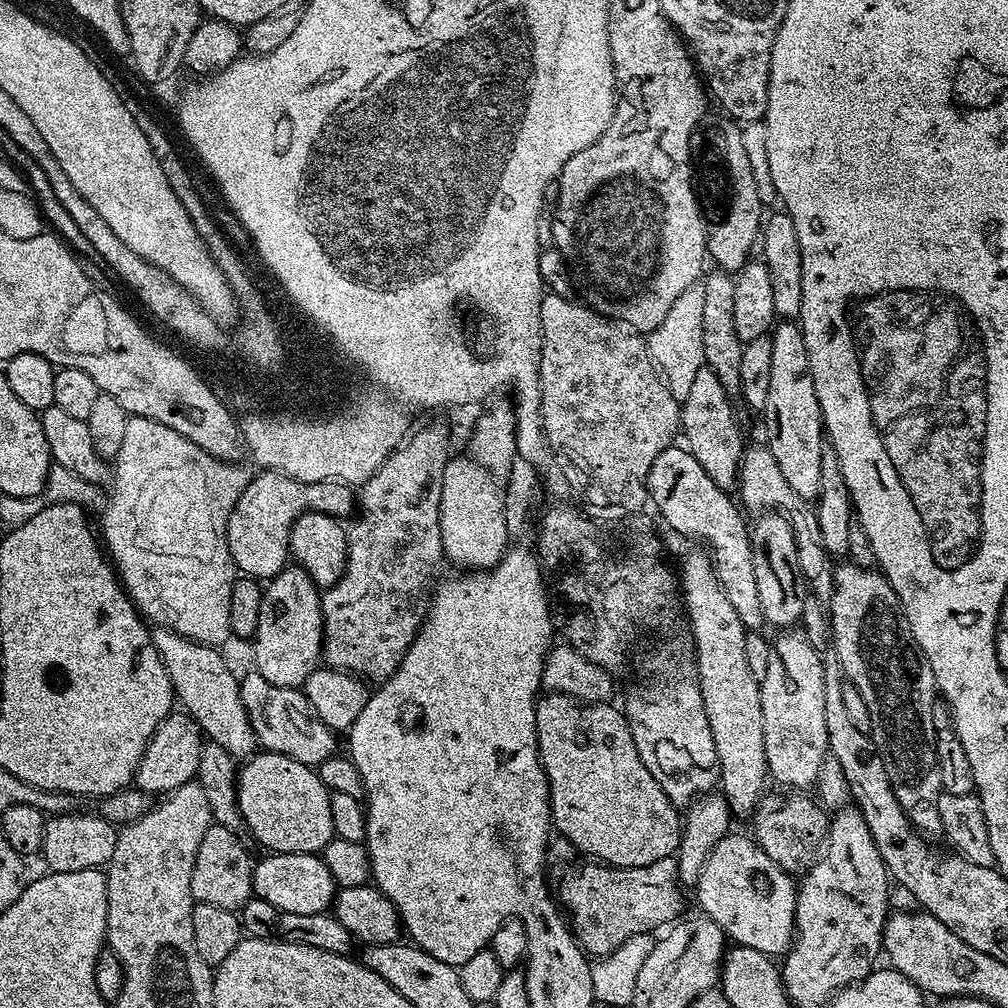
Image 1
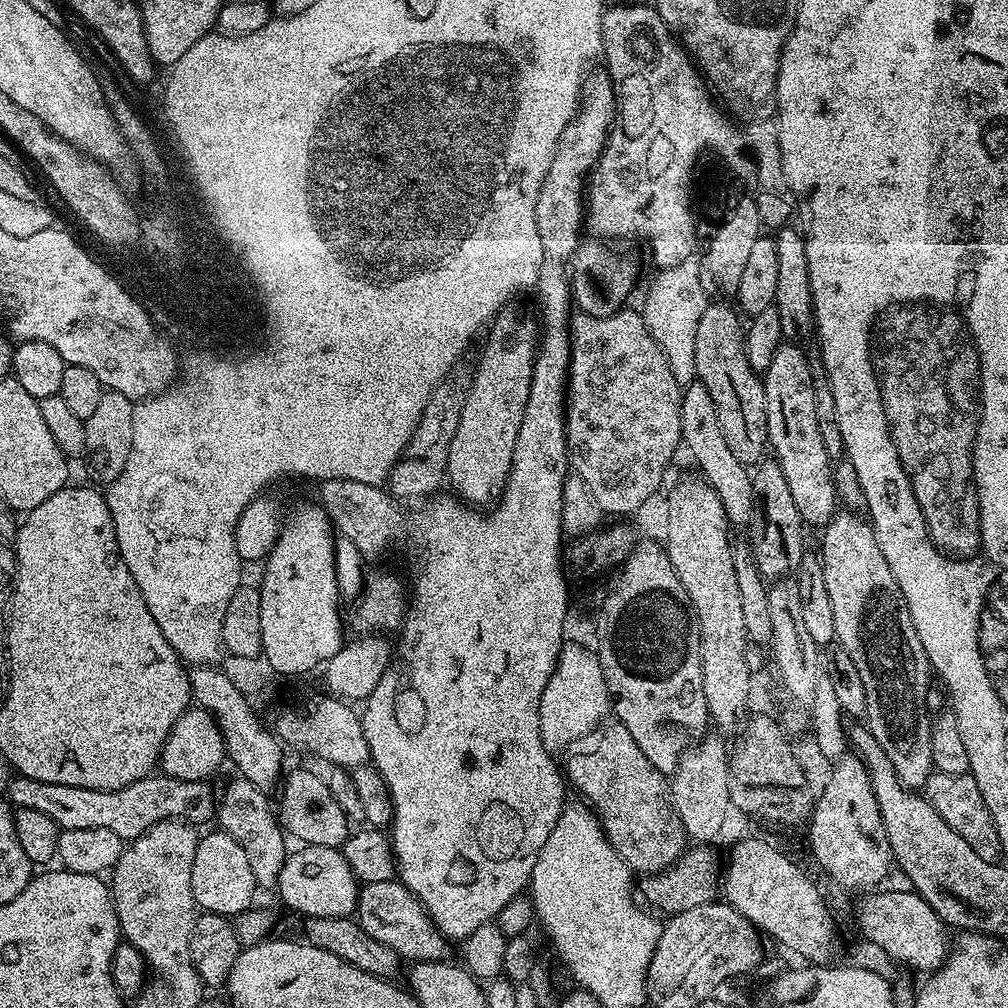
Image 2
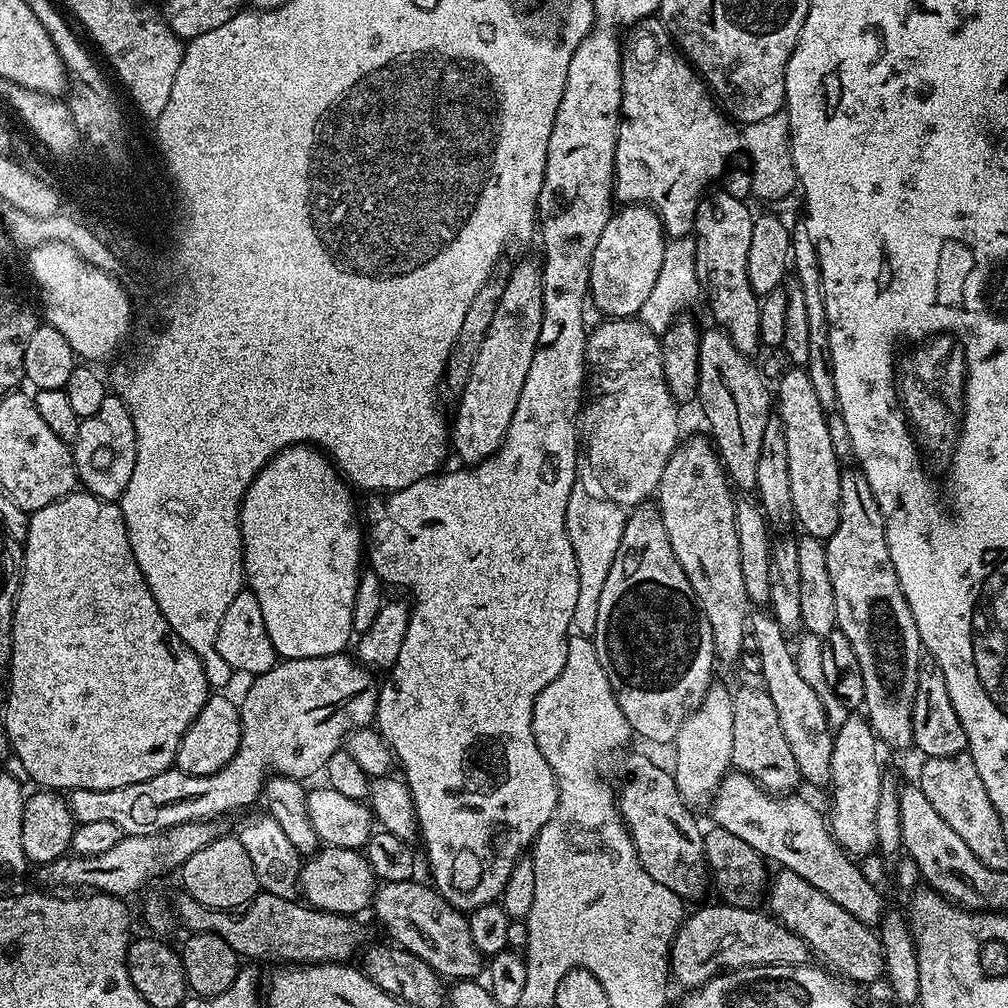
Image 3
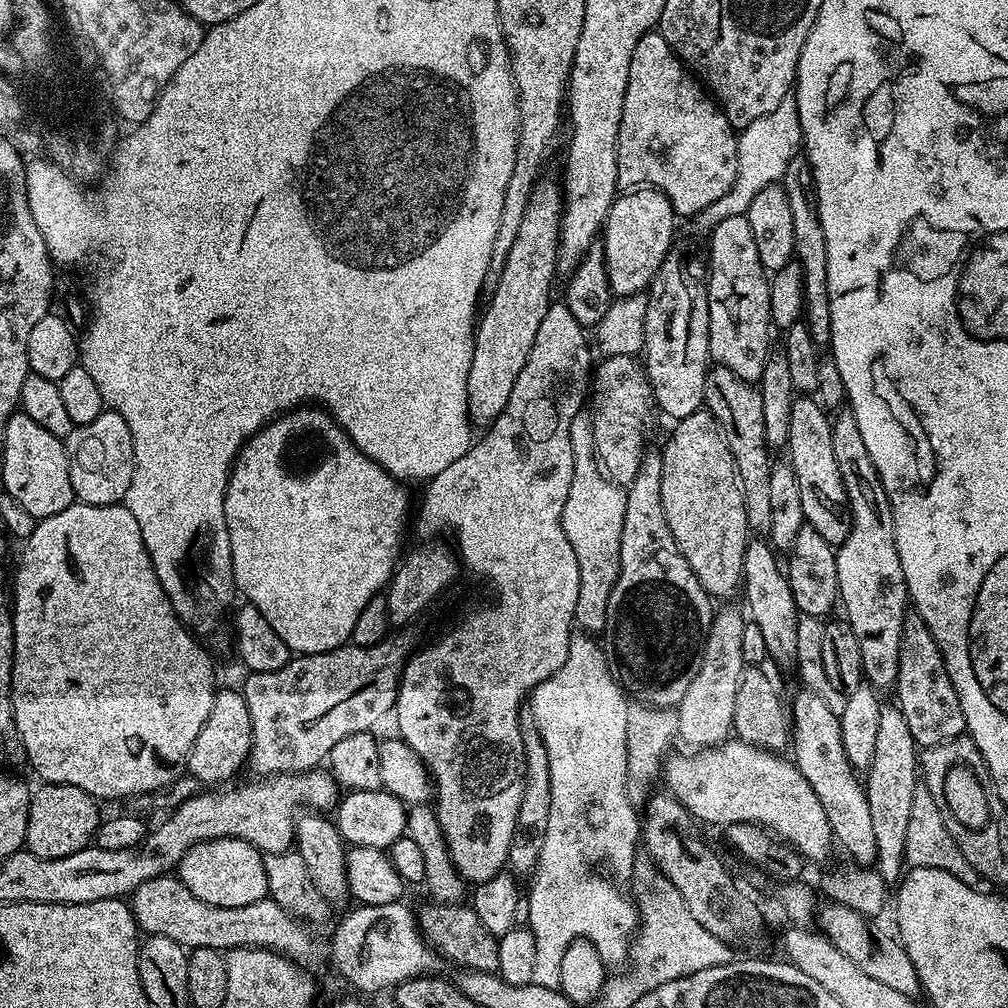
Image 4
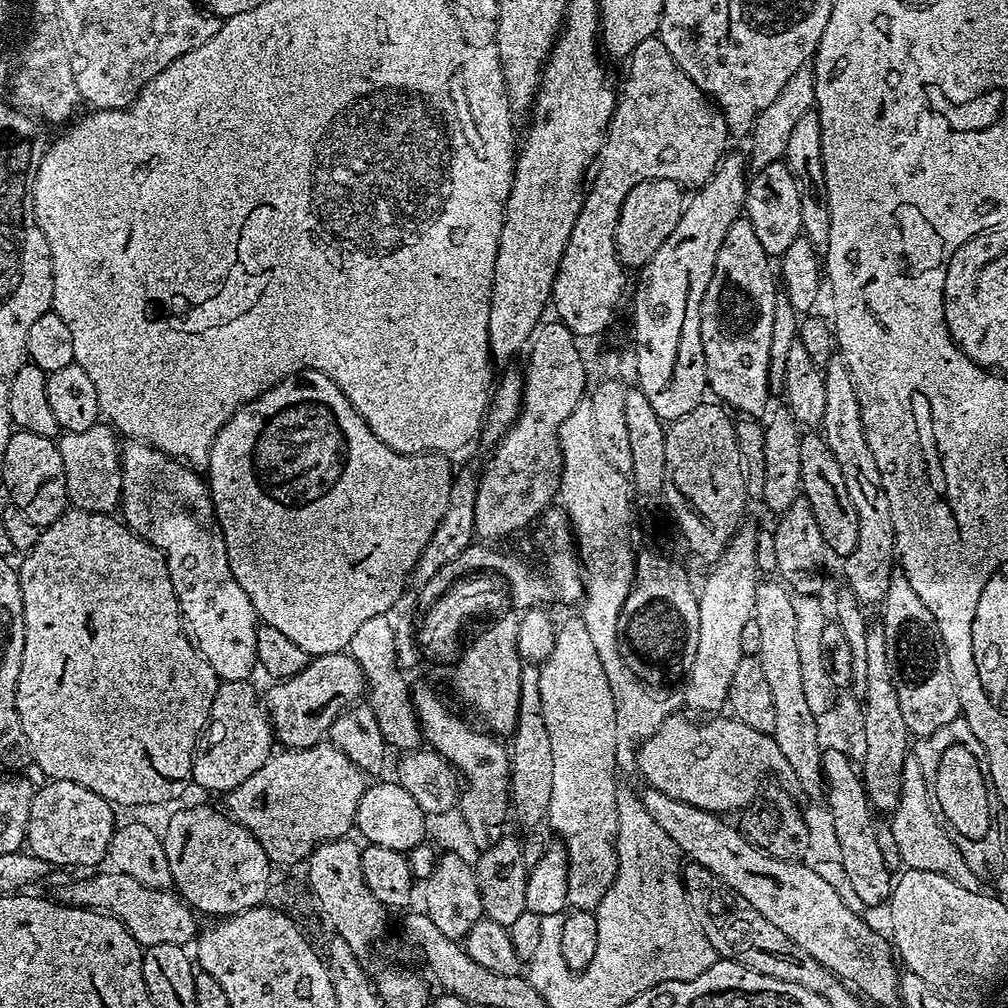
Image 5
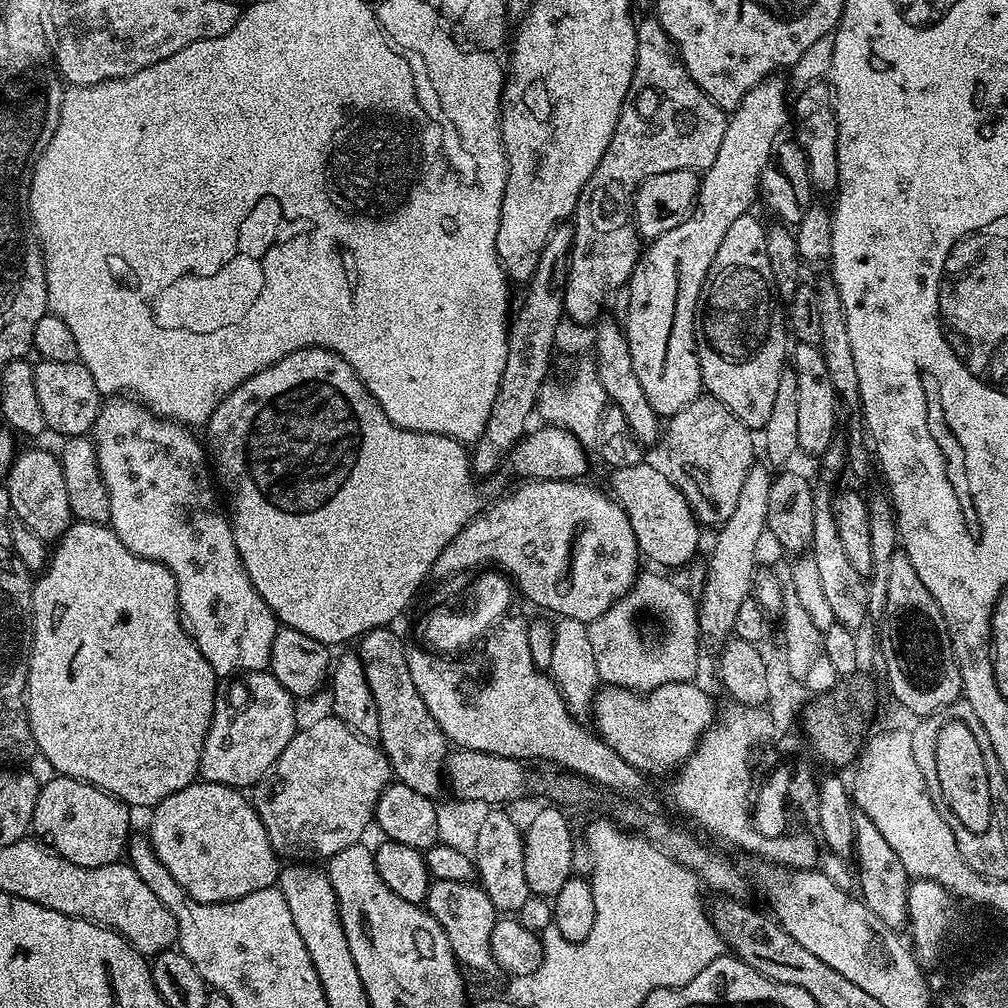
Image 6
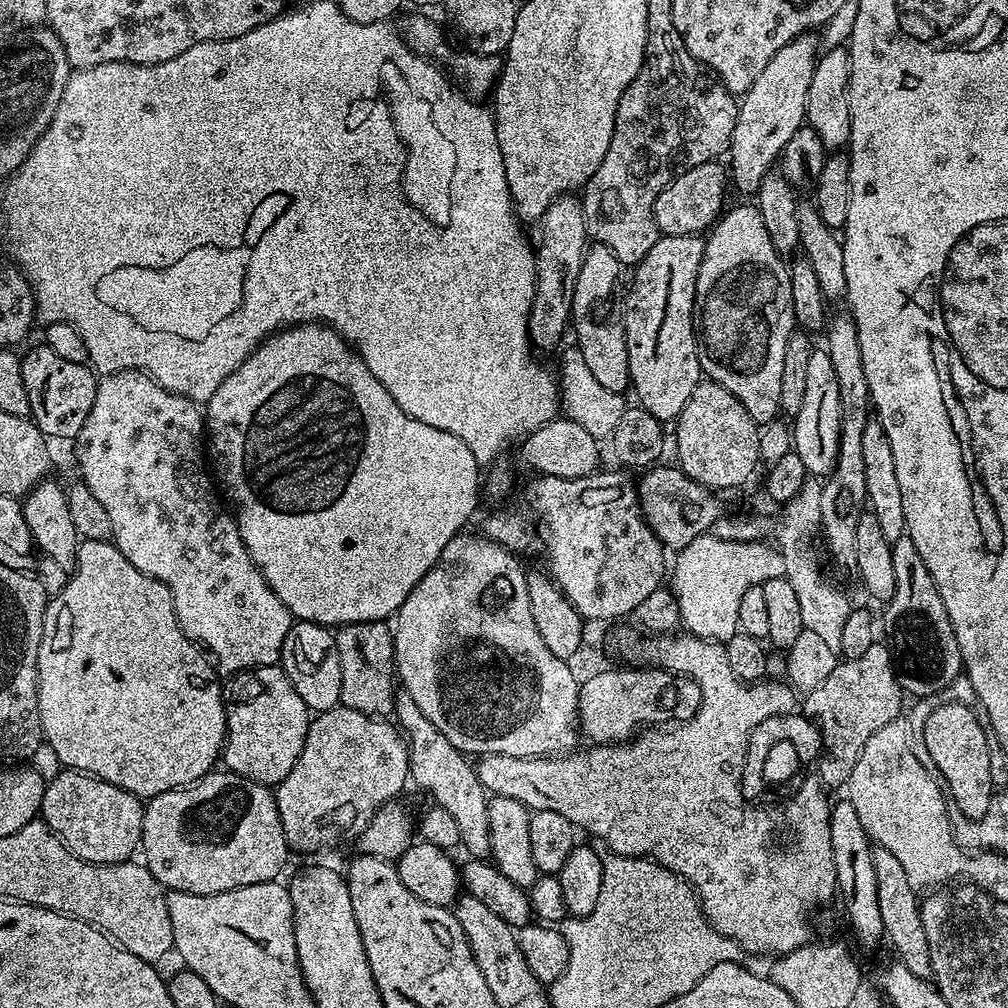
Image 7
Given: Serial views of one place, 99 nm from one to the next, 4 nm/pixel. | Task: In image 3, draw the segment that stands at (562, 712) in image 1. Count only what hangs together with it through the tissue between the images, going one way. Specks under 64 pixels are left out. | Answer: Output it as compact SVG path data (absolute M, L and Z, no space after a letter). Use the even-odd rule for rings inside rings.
M628 756L618 784L620 816L628 826L638 862L666 890L674 890L692 902L710 888L708 866L704 863L704 832L692 817L693 809L678 794L676 777L648 756Z

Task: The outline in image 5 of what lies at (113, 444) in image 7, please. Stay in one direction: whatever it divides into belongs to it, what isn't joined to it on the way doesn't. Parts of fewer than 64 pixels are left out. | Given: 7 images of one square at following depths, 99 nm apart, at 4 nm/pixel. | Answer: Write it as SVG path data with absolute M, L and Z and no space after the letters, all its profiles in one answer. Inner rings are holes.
M133 438L123 445L120 465L122 519L167 556L180 614L197 650L210 662L217 680L251 681L252 671L258 668L258 617L250 598L246 598L246 590L230 574L230 558L226 558L226 542L216 520L207 479L201 473L199 476L195 467Z

